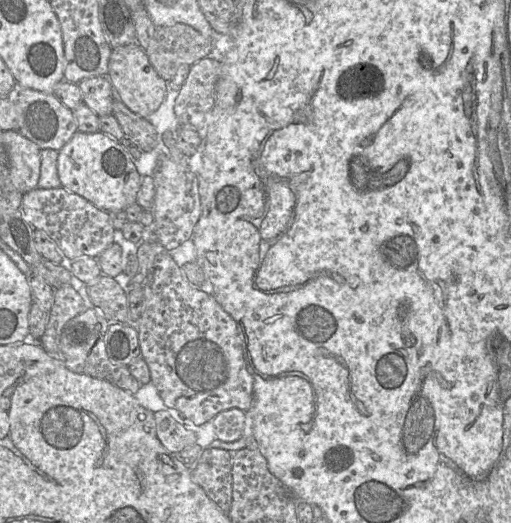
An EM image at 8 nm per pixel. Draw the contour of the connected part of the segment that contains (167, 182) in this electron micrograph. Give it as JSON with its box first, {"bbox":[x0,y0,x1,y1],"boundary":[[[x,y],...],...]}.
{"bbox":[153,154,201,251],"boundary":[[[160,154],[153,179],[155,187],[153,202],[155,239],[166,251],[170,251],[193,237],[194,228],[201,215],[199,182],[188,165],[173,161],[167,154]]]}

